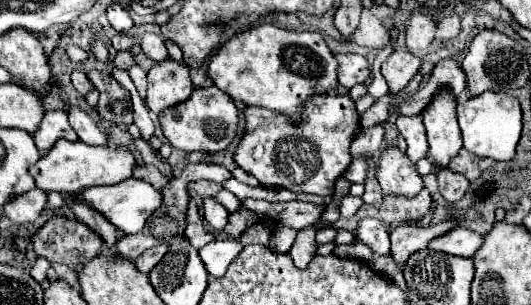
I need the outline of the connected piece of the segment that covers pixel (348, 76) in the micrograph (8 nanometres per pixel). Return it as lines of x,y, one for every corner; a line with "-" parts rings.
338,54
338,82
346,88
364,84
370,78
368,60
360,54

